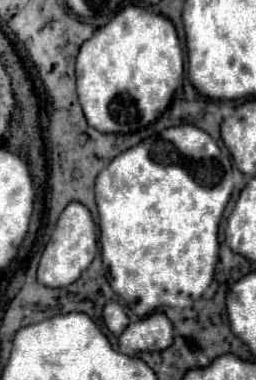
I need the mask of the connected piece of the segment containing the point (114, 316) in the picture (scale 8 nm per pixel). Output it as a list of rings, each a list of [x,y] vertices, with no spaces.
[[[107,303],[103,309],[103,319],[105,319],[107,329],[113,335],[121,335],[125,331],[125,327],[129,325],[129,317],[125,315],[125,311],[121,309],[119,303]]]

